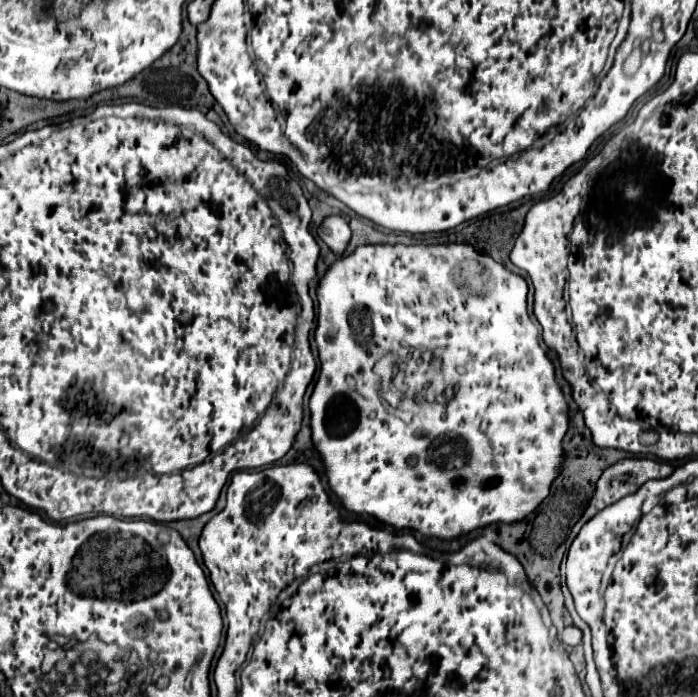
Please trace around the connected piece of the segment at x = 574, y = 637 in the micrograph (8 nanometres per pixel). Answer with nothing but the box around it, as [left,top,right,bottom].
[560,625,582,647]

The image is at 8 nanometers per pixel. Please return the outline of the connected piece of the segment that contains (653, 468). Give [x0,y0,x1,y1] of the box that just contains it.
[584,459,674,521]

